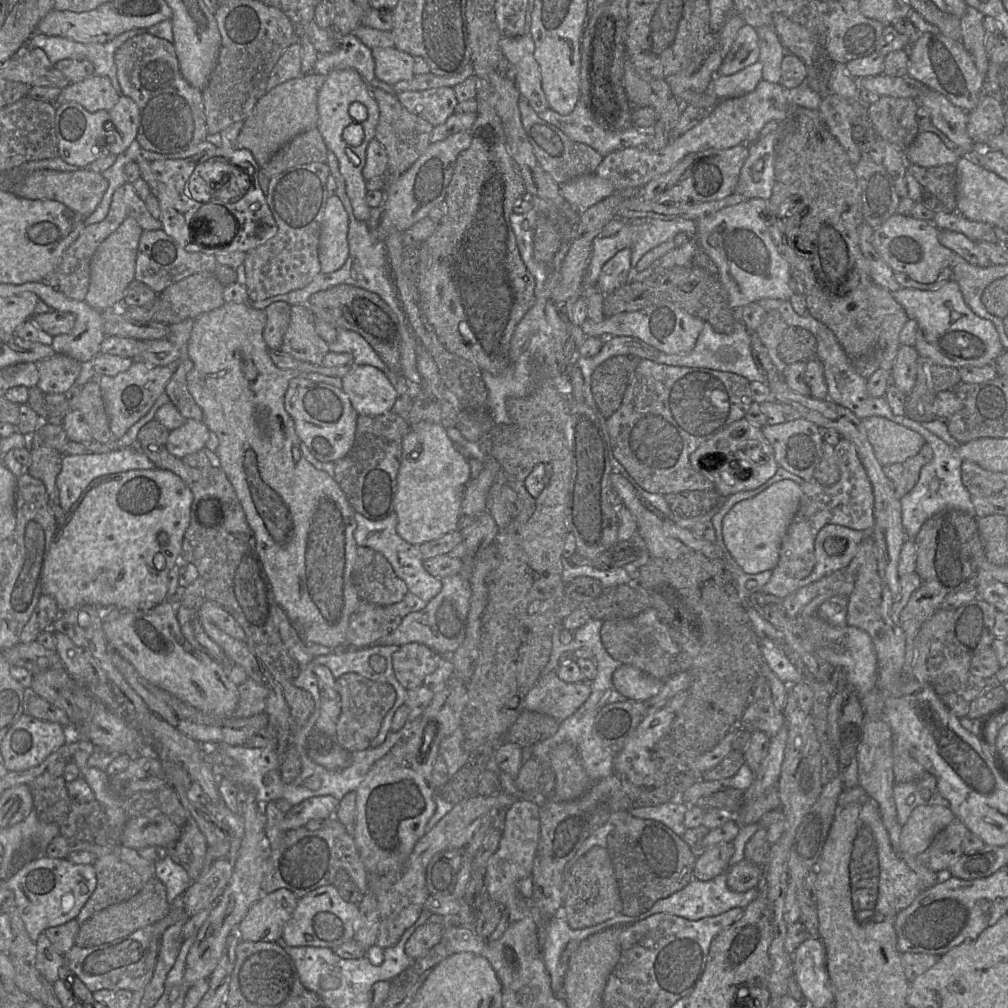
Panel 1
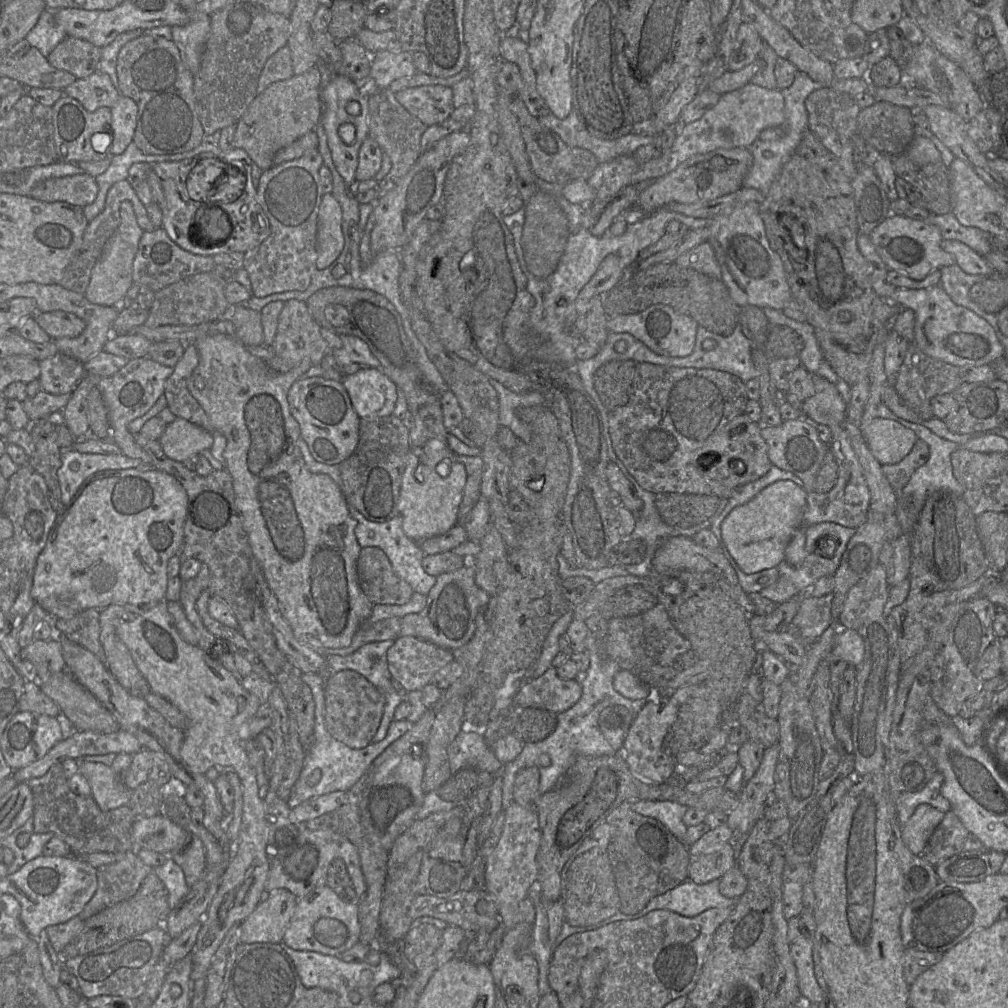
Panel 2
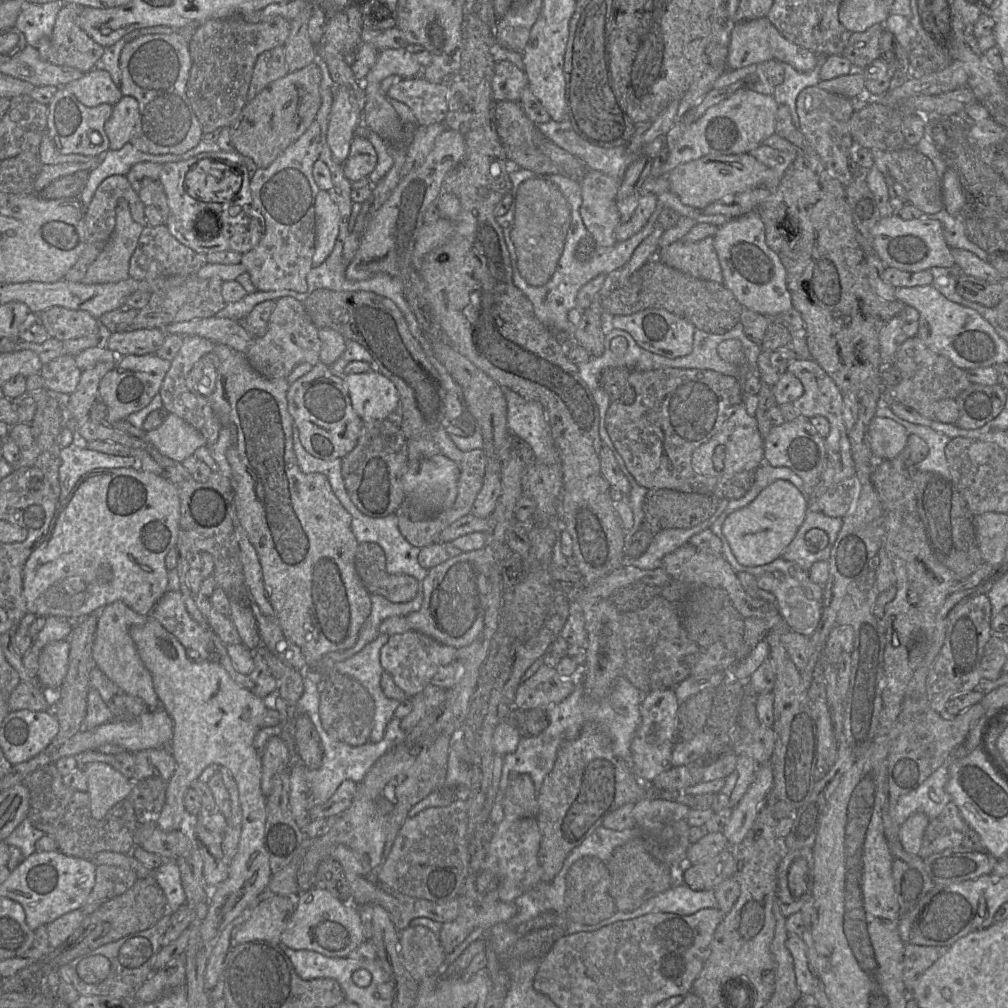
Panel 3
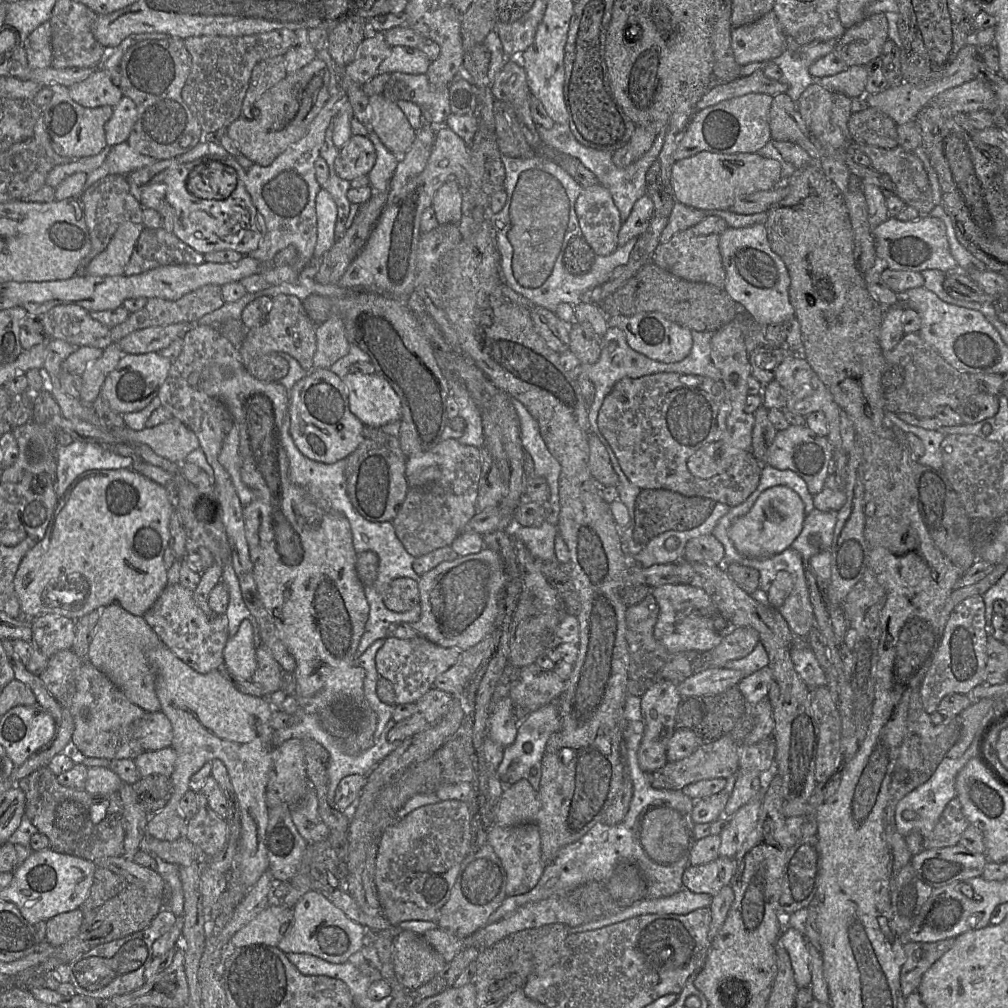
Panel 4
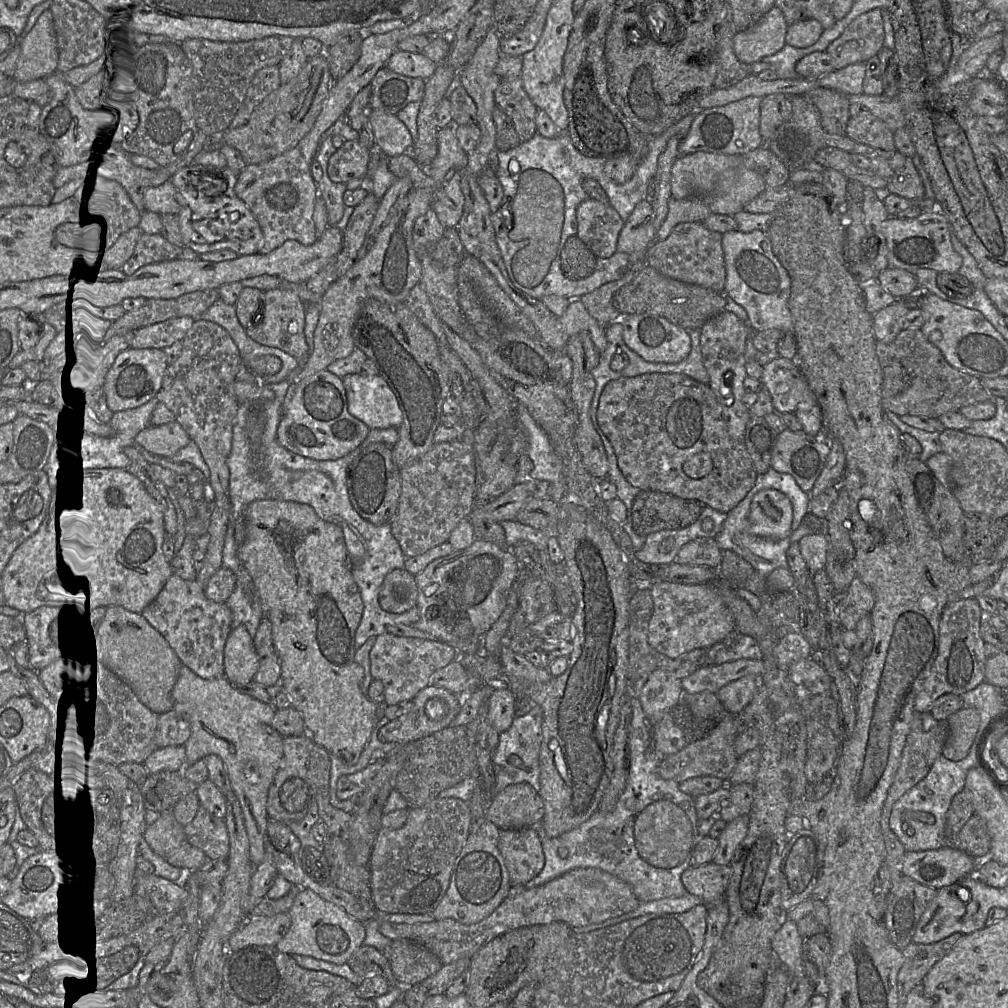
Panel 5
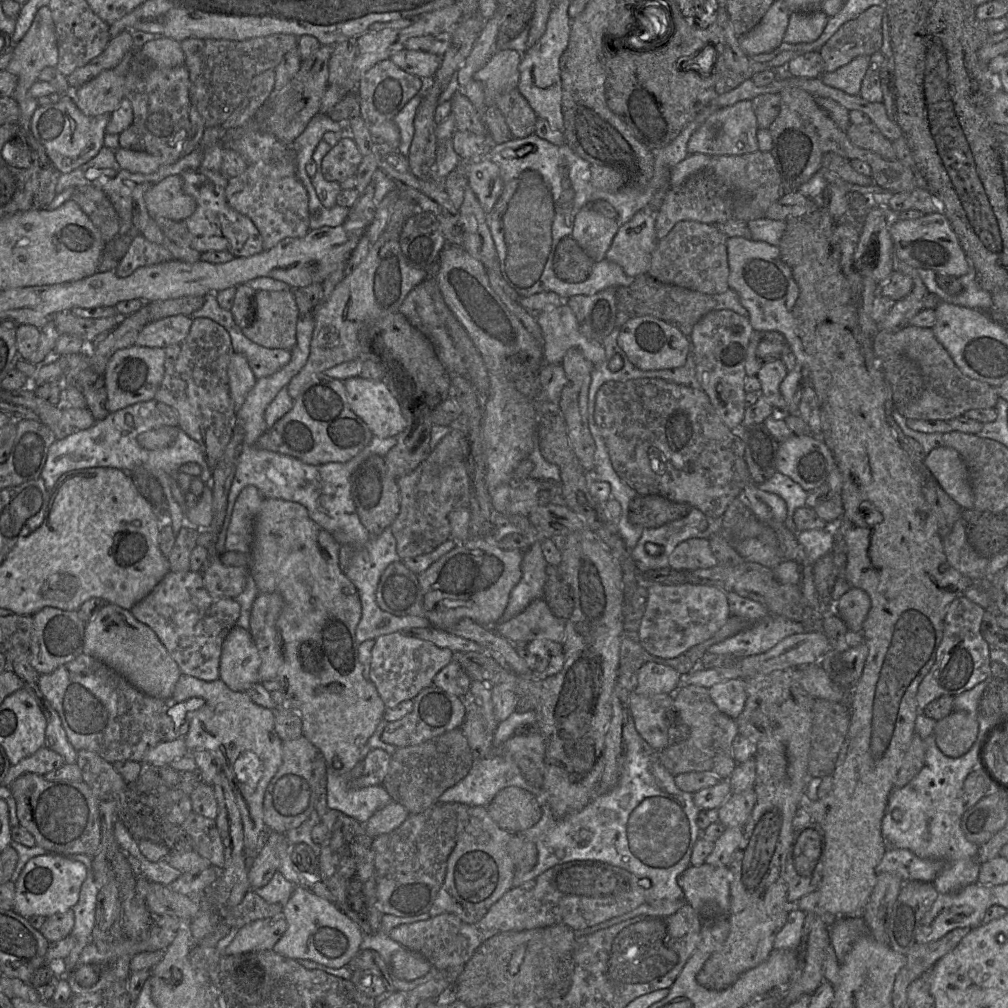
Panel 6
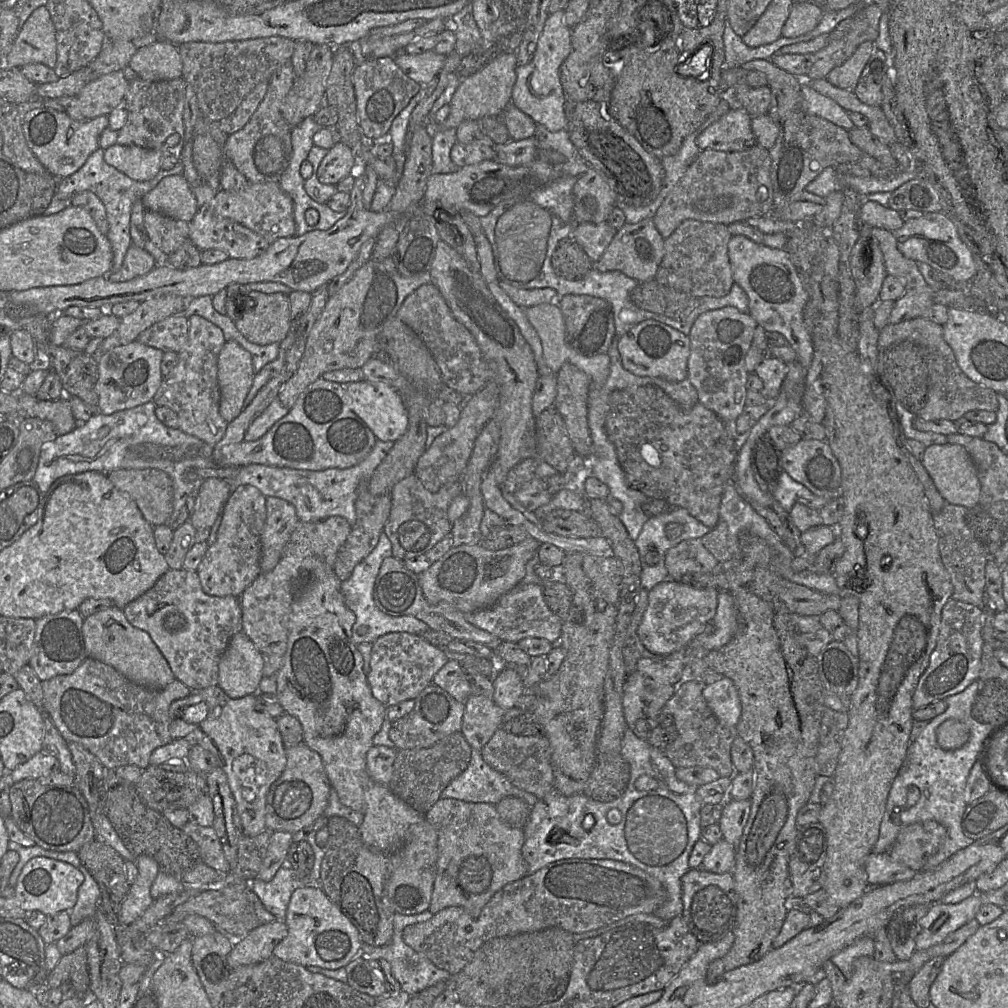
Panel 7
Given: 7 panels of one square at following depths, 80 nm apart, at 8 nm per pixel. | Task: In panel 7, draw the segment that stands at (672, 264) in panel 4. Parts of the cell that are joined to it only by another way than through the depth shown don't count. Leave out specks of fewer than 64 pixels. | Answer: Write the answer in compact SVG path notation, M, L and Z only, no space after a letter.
M697 220L683 221L664 239L664 256L655 280L661 285L697 298L727 295L734 285L728 256L728 242L731 237L728 225Z

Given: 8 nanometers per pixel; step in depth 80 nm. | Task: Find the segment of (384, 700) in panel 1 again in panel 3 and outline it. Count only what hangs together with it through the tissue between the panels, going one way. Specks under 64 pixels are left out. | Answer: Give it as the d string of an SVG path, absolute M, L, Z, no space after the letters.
M335 672L321 681L319 714L327 733L336 740L350 746L369 742L375 713L374 700L357 680Z

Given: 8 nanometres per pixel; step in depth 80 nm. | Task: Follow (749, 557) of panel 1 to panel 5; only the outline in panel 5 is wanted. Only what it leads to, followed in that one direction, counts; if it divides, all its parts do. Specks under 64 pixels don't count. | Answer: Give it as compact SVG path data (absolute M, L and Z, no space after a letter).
M776 489L757 492L750 504L747 532L756 536L780 540L791 535L792 503Z

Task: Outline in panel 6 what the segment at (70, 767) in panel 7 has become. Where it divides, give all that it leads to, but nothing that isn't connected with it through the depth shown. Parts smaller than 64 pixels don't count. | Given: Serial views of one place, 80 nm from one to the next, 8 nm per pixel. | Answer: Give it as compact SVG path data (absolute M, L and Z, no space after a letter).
M38 683L26 684L24 686L37 700L47 720L45 747L57 752L66 764L77 763L77 752L69 742L61 718L56 710L49 704L43 695Z

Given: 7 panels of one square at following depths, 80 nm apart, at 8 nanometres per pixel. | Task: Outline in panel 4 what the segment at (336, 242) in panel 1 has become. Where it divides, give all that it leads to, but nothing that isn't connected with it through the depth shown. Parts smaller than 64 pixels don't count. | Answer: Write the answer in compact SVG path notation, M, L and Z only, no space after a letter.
M321 188L316 196L317 241L314 259L320 260L336 241L337 206L330 193Z

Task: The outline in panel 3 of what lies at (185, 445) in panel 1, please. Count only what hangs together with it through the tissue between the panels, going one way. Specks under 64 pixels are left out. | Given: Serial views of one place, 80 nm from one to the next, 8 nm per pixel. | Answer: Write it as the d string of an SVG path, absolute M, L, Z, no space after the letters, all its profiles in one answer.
M169 414L162 425L146 432L146 439L162 455L179 463L192 456L198 448L206 446L204 436L175 414Z

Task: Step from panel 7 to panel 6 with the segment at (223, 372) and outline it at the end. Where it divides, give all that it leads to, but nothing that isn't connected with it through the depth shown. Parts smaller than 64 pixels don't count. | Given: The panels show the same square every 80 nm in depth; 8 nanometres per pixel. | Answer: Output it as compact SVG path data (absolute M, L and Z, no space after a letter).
M234 353L231 356L228 378L230 396L237 411L257 381L247 359L242 354Z

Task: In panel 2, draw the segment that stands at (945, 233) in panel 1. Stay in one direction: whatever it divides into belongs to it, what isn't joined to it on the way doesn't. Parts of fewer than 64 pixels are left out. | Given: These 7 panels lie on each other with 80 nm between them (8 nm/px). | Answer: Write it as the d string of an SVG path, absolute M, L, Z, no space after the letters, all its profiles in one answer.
M944 239L942 248L955 258L955 263L966 273L991 277L997 275L986 256L982 256L972 248L958 240Z

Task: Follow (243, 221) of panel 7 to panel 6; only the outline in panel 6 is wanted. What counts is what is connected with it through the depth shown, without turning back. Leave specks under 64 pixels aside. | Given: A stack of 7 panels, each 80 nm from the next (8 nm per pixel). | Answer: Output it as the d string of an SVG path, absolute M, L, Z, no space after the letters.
M295 154L272 164L249 164L238 177L228 181L225 197L230 207L247 216L262 237L263 250L285 238L304 237L310 229L309 197L297 176Z

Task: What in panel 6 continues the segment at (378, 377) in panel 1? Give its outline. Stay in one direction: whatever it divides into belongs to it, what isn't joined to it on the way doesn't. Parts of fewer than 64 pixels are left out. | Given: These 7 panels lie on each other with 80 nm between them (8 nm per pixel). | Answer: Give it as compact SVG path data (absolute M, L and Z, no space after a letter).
M352 377L344 381L350 409L361 418L373 435L386 438L396 437L405 428L405 419L396 398L383 381Z

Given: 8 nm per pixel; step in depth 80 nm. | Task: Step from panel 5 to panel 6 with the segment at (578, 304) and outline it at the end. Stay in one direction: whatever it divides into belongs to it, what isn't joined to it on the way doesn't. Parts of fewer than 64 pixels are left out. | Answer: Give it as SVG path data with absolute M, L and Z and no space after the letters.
M566 303L537 312L535 318L542 330L545 364L561 364L570 348L579 349L594 365L605 360L603 344L591 341L582 334L573 310Z

